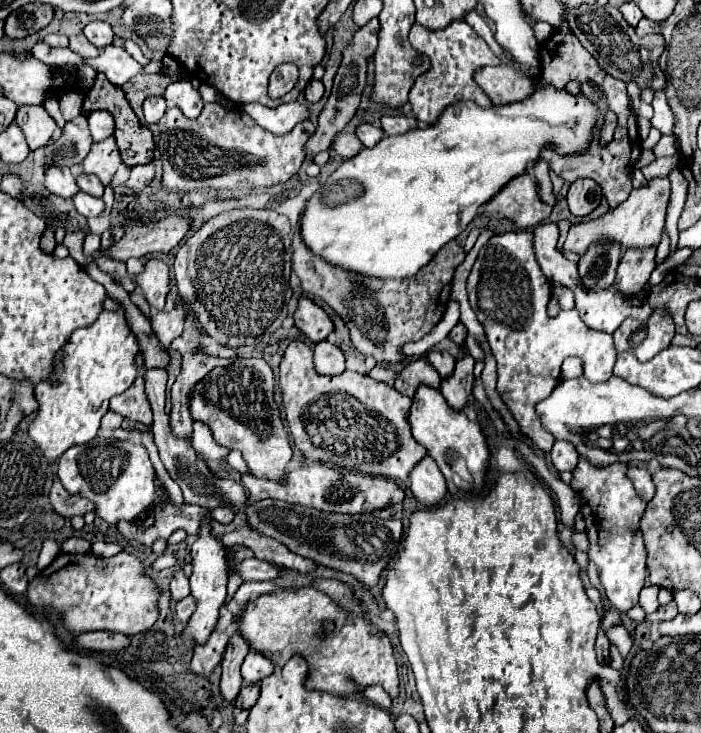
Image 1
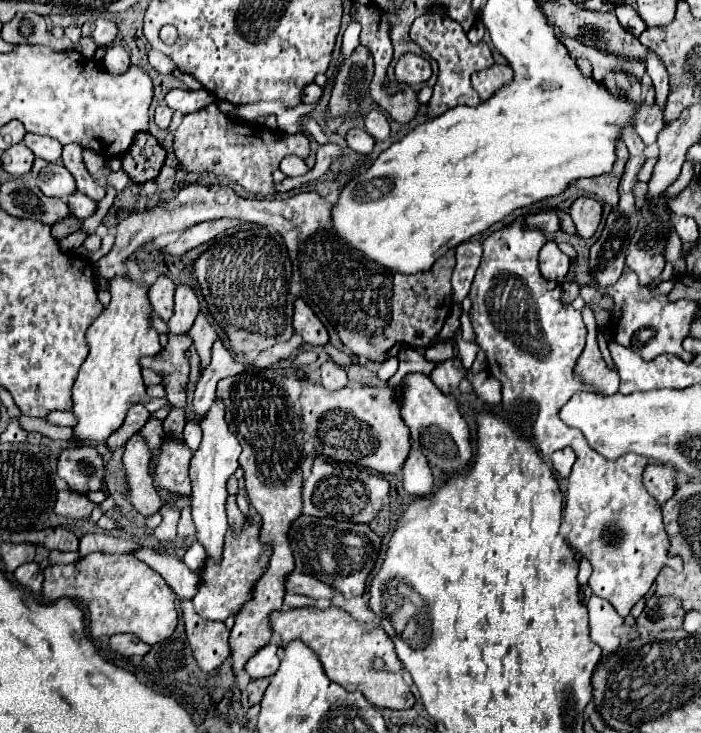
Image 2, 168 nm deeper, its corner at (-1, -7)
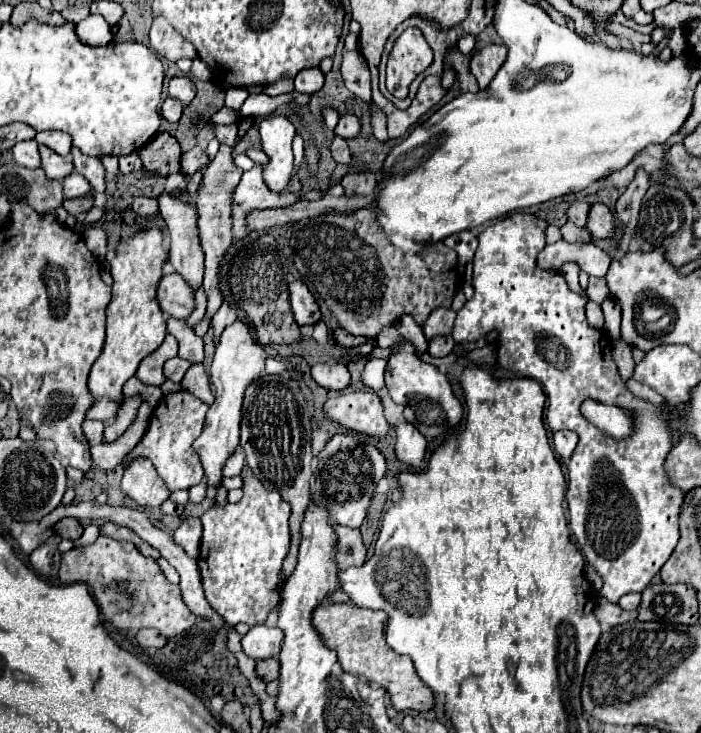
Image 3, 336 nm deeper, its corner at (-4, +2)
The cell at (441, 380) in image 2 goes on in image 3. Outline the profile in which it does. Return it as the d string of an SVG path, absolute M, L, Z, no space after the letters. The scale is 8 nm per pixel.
M447 335L447 337L433 337L433 339L429 341L427 353L433 355L433 357L445 357L445 355L451 353L453 345L455 345L455 343L453 343L451 335Z

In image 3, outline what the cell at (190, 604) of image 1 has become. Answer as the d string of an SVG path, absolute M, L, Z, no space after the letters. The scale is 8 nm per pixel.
M243 475L243 487L241 487L241 489L243 489L241 501L237 501L237 503L227 503L227 505L223 505L223 507L217 507L217 505L215 505L215 507L211 507L207 513L201 515L203 537L201 537L199 569L201 569L201 577L203 577L203 589L205 589L205 597L207 597L207 601L209 601L209 605L225 619L225 623L227 623L229 627L235 627L237 623L247 623L247 625L251 625L251 627L253 627L253 625L259 625L259 623L265 623L267 615L269 615L271 611L277 609L277 605L279 605L279 601L281 601L279 591L283 589L283 581L285 581L281 569L283 569L283 561L285 561L285 557L287 557L287 553L289 553L289 543L291 543L291 533L289 533L289 515L291 515L291 507L289 507L289 503L283 501L283 497L281 497L277 491L265 489L263 483L261 483L255 475Z

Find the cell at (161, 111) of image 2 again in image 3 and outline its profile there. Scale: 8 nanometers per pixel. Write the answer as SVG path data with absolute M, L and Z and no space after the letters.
M167 97L165 101L163 101L163 117L167 119L167 121L171 121L171 123L177 123L179 119L181 119L181 113L183 113L183 105L177 101L177 99L171 99L171 97Z

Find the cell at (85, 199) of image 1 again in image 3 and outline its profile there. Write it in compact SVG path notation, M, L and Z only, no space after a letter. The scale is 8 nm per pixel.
M71 173L69 177L63 179L63 195L65 195L65 199L81 197L81 195L85 195L89 191L91 191L91 185L79 173Z

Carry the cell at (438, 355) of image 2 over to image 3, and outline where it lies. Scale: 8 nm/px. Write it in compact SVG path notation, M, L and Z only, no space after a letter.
M439 307L423 323L423 333L427 339L433 339L437 335L449 335L453 329L453 321L455 321L455 311L451 307Z

